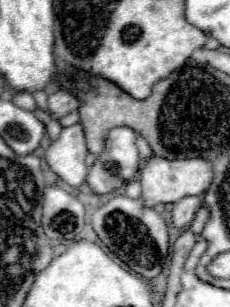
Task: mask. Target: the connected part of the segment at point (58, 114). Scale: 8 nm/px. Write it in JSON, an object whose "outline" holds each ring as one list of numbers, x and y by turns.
{"outline":[[60,88,60,90,56,90,56,92,52,92,52,94,48,96,50,116,56,118,56,120,60,120,64,114,76,110,78,106,80,106,78,98,76,98,74,94,68,94,64,88]]}

